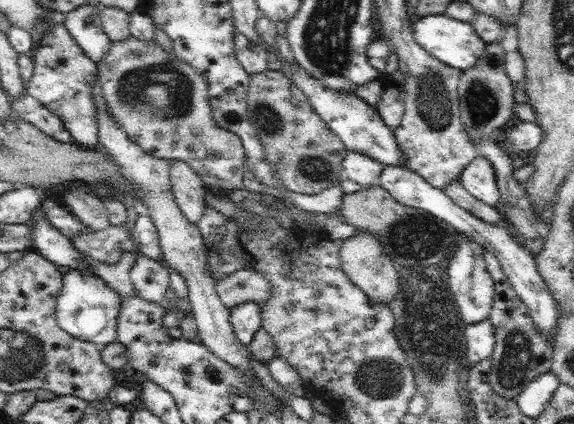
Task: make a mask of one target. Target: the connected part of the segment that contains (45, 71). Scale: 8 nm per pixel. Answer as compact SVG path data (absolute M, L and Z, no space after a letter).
M60 24L56 25L53 31L44 33L40 45L34 50L33 75L28 82L26 92L62 119L74 143L85 147L101 147L96 119L98 112L96 112L96 102L92 96L96 77L97 62L84 54L65 25Z

